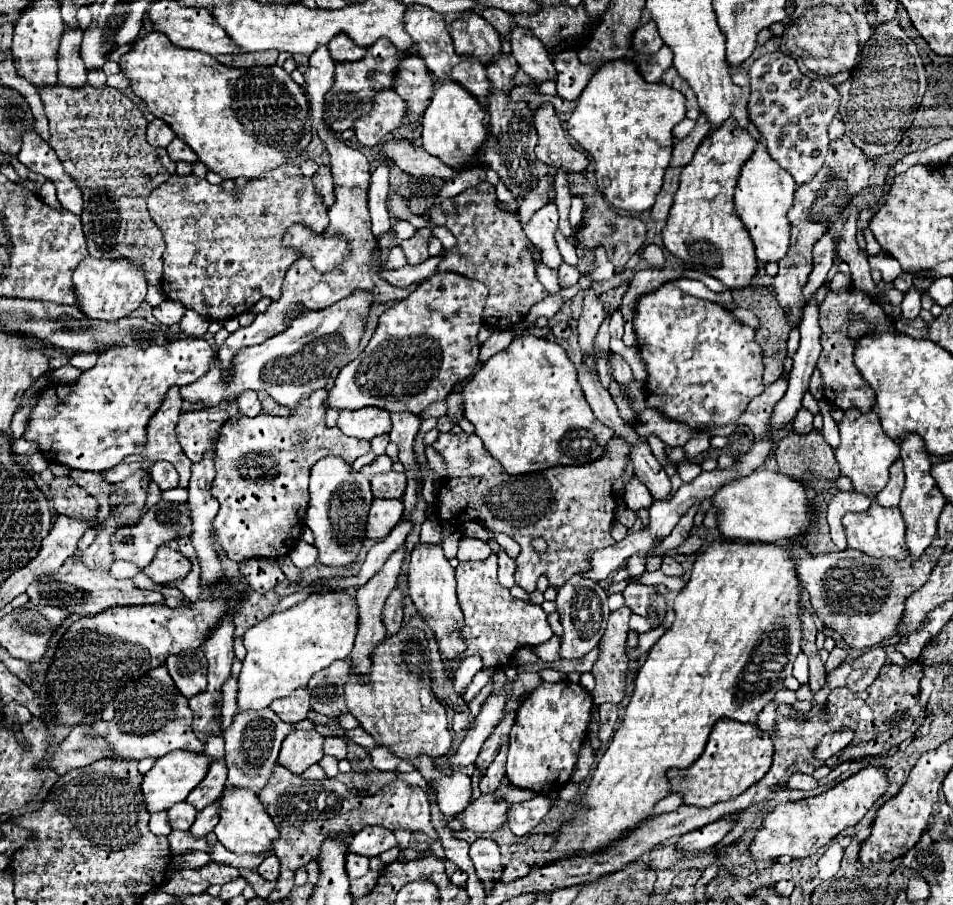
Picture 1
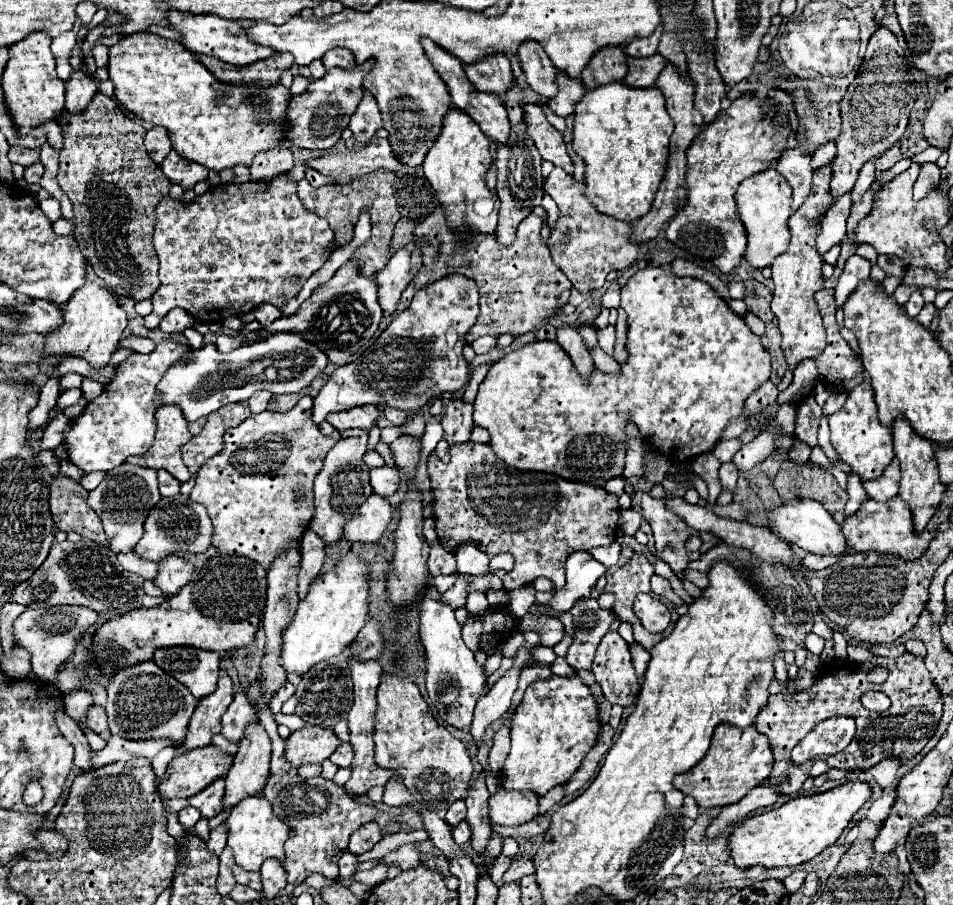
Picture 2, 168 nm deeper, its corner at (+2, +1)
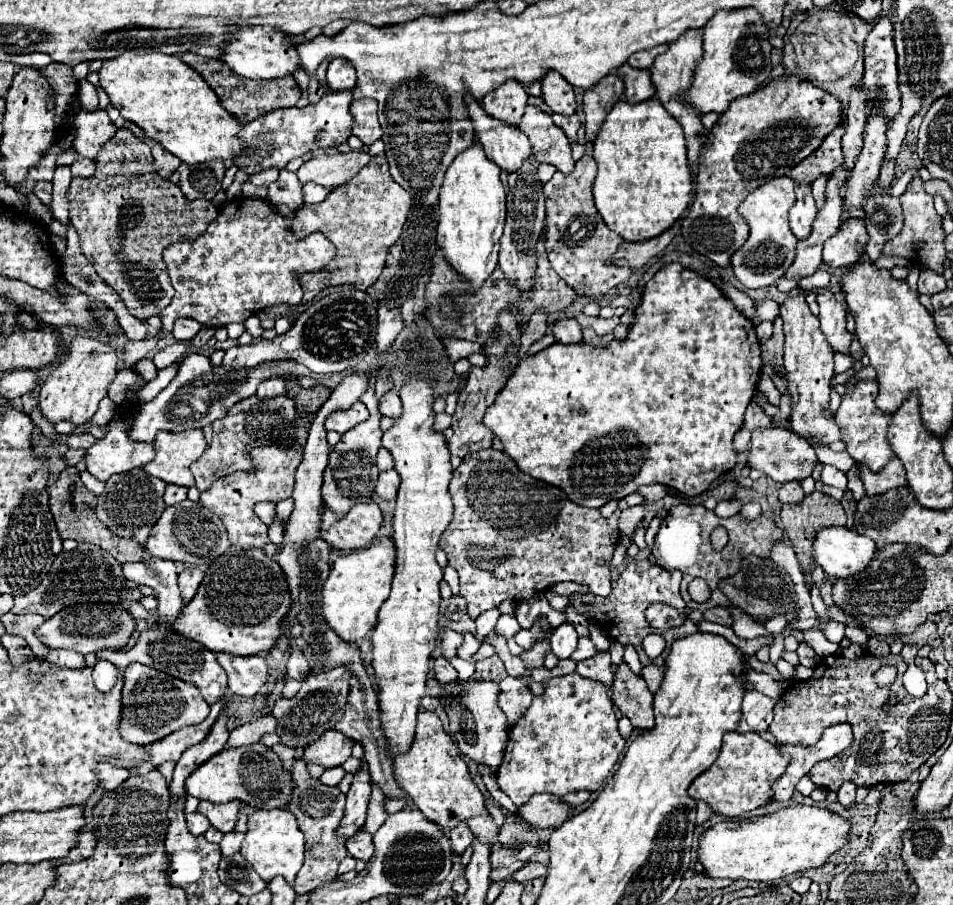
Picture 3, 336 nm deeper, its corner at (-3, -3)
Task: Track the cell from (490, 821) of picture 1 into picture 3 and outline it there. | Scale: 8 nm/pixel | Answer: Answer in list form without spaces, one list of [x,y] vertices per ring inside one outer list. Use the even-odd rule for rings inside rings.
[[[534,794],[516,816],[534,828],[558,828],[570,816],[570,806],[550,794]]]

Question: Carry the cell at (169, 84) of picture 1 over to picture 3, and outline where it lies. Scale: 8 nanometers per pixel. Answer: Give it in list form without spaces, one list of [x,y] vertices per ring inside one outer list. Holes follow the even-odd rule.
[[[124,52],[116,58],[110,58],[100,68],[100,86],[110,96],[110,102],[120,110],[120,114],[138,124],[146,136],[160,142],[168,152],[178,156],[186,164],[204,164],[204,162],[234,162],[242,154],[242,138],[238,138],[240,122],[234,114],[230,114],[220,102],[214,90],[206,84],[206,80],[194,72],[188,64],[184,64],[176,54],[166,56],[160,52]]]

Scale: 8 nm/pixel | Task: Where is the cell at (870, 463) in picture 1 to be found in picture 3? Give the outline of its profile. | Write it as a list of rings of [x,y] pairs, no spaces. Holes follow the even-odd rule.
[[[860,380],[854,384],[852,390],[848,390],[842,396],[842,404],[836,410],[836,424],[842,432],[842,442],[846,444],[846,452],[850,458],[854,458],[858,464],[866,464],[872,472],[880,472],[886,462],[894,458],[892,446],[888,444],[888,416],[884,416],[874,400],[878,396],[878,384],[876,380]]]

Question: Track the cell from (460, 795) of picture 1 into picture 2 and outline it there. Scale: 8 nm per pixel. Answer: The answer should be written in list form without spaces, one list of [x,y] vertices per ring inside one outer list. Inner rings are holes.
[[[457,800],[457,802],[453,802],[453,806],[449,808],[449,812],[447,812],[447,816],[445,816],[445,822],[451,826],[451,828],[455,828],[455,826],[459,826],[463,820],[465,820],[467,813],[467,807],[463,800]]]

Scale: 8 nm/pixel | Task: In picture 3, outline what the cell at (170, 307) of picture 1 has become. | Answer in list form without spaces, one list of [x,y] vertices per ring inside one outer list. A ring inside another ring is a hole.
[[[178,318],[178,320],[174,322],[172,336],[174,336],[176,340],[192,340],[200,328],[202,328],[202,326],[200,326],[196,320],[192,320],[192,318]]]

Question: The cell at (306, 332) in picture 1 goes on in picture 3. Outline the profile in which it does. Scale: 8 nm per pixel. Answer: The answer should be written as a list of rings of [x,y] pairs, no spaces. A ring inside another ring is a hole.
[[[192,352],[178,364],[178,374],[174,380],[152,400],[140,404],[138,414],[134,418],[130,438],[138,442],[152,442],[156,432],[182,432],[188,428],[204,428],[214,420],[228,414],[228,410],[250,396],[256,394],[258,386],[268,378],[282,378],[284,382],[298,380],[294,374],[298,362],[294,358],[282,358],[272,362],[260,362],[254,368],[230,368],[230,366],[214,366],[206,354]]]

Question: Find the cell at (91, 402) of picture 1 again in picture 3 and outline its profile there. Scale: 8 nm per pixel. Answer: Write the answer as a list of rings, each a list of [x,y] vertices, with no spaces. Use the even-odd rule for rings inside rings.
[[[120,404],[114,418],[106,424],[106,434],[104,438],[98,438],[88,450],[86,450],[86,456],[84,456],[84,462],[88,466],[88,472],[96,478],[96,480],[102,480],[106,482],[112,474],[120,474],[120,472],[128,472],[132,468],[138,468],[138,466],[144,466],[148,464],[150,460],[154,460],[156,456],[156,450],[154,450],[154,444],[152,442],[136,442],[130,438],[130,428],[132,428],[132,422],[134,422],[134,414],[136,414],[138,406],[134,404]]]

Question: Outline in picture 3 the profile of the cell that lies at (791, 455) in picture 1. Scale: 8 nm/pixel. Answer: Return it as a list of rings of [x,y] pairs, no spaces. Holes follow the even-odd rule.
[[[814,490],[812,494],[806,494],[800,504],[782,504],[780,520],[792,540],[802,570],[808,570],[814,564],[810,542],[816,528],[822,528],[826,524],[844,526],[846,514],[836,498]]]

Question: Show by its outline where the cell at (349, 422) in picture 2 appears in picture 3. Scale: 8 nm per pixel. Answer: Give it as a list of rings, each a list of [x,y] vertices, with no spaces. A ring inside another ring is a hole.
[[[358,402],[358,404],[354,404],[354,408],[350,408],[346,412],[334,412],[334,414],[330,414],[326,418],[324,426],[328,430],[336,430],[340,434],[346,434],[348,430],[352,430],[354,426],[358,426],[366,418],[368,418],[368,408],[362,402]]]

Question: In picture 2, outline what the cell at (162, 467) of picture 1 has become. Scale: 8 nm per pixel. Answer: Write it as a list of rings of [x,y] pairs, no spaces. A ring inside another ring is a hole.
[[[159,470],[157,474],[159,474],[159,492],[161,492],[161,496],[177,496],[181,482],[175,480],[173,476],[169,476],[169,472],[165,472],[165,470]]]

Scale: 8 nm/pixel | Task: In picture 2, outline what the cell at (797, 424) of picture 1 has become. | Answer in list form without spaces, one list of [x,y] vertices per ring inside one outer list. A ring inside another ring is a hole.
[[[797,440],[795,448],[789,452],[789,462],[801,466],[801,464],[805,464],[809,460],[809,454],[811,454],[811,448],[807,444],[803,444],[803,442]]]

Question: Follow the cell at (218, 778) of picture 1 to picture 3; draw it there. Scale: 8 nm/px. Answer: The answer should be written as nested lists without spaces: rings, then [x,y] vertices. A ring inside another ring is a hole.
[[[202,800],[198,804],[198,812],[204,814],[210,820],[210,824],[224,834],[232,832],[234,824],[236,824],[238,808],[240,808],[240,800],[230,800],[226,804],[212,804],[208,800]]]

